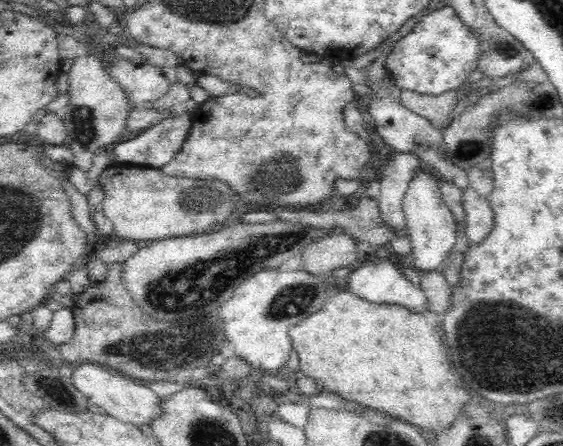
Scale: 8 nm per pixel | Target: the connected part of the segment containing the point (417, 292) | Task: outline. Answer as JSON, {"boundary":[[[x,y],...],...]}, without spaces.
{"boundary":[[[380,262],[380,264],[358,264],[358,266],[352,266],[352,272],[346,281],[341,284],[344,289],[356,294],[360,298],[371,302],[372,304],[393,304],[406,307],[408,310],[416,313],[426,313],[430,316],[427,310],[427,298],[422,289],[413,285],[400,271],[398,264],[392,264],[392,262]]]}

